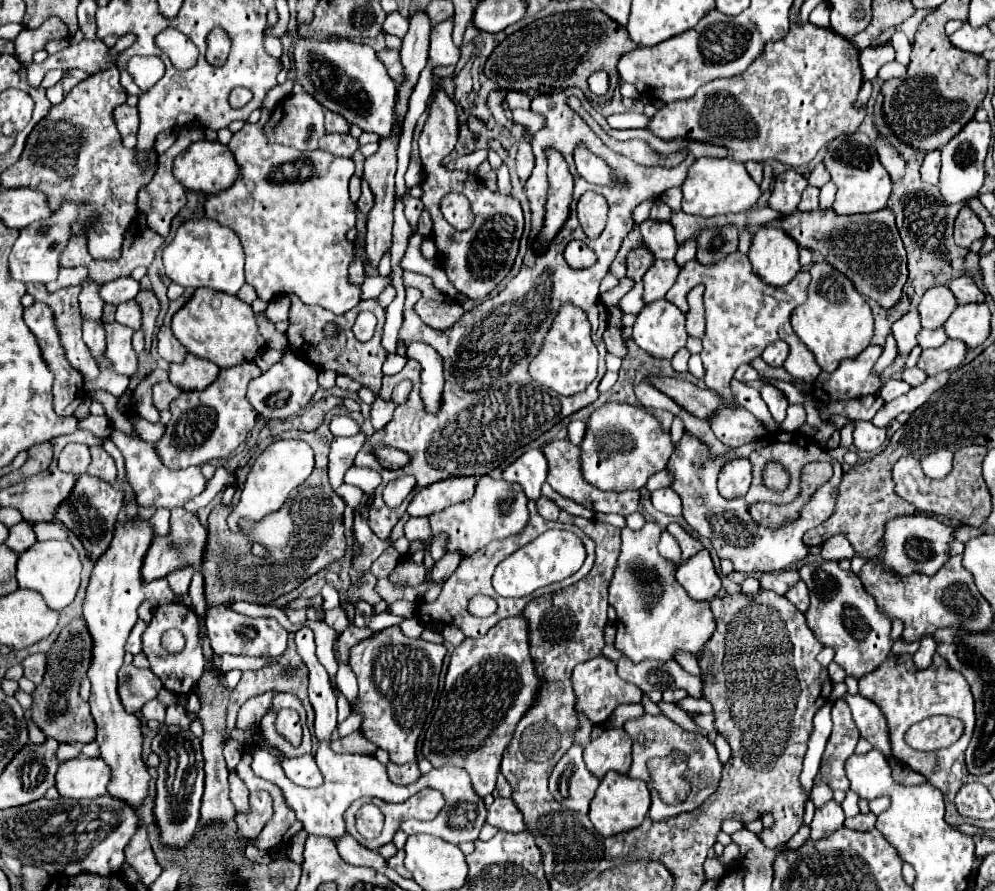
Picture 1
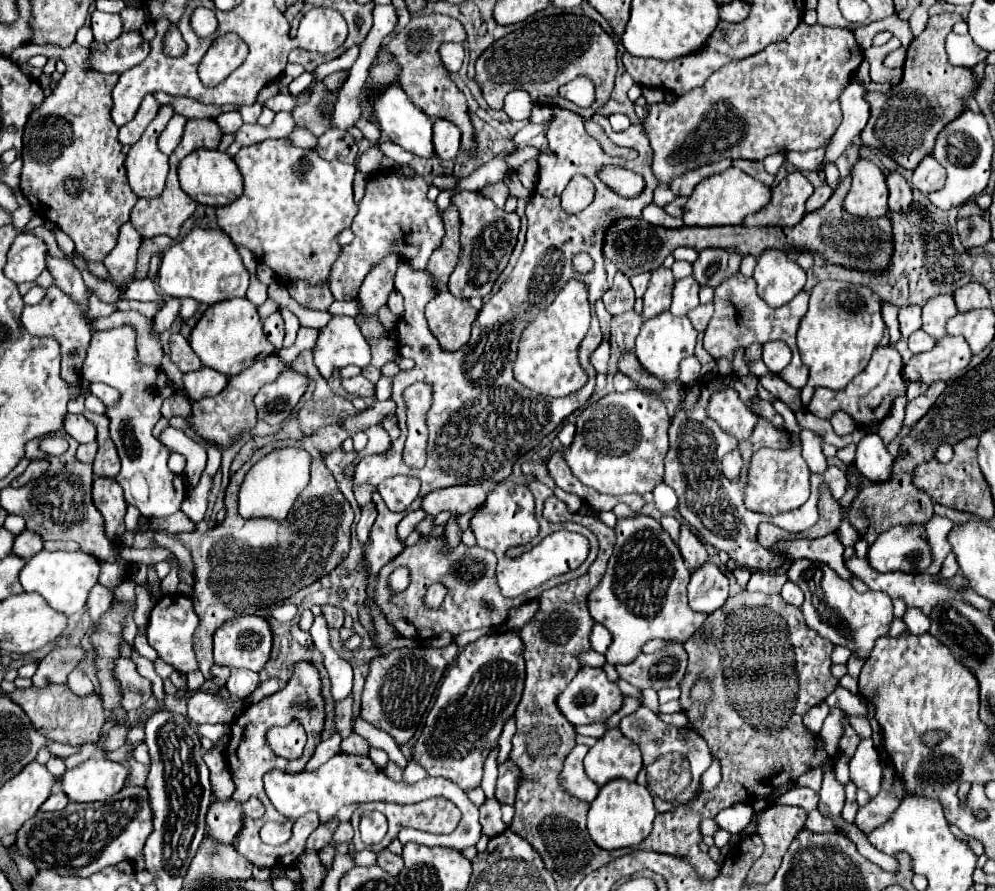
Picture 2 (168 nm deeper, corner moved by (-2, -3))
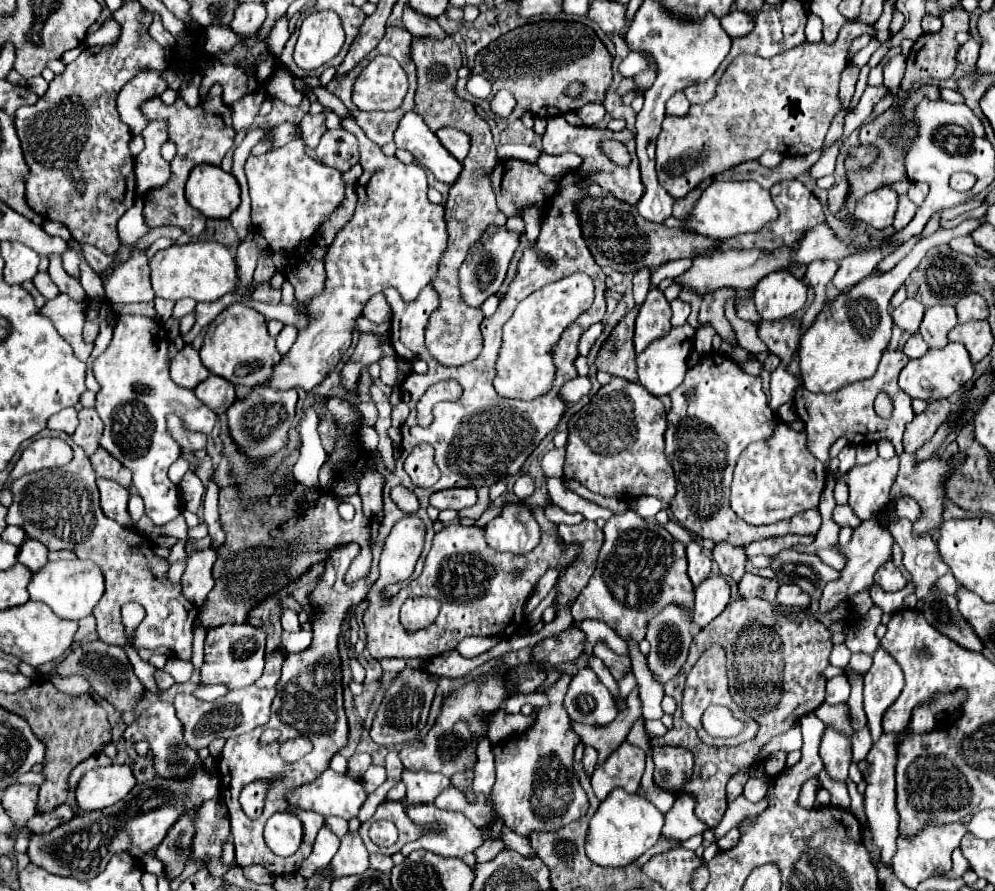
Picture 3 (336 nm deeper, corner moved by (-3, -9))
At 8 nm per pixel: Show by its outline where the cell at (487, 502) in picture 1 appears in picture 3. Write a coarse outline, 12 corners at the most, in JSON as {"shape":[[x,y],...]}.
{"shape":[[525,503],[485,525],[495,551],[529,553],[541,529]]}

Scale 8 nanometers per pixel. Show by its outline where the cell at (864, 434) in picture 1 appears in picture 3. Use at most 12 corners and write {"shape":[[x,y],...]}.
{"shape":[[899,459],[855,465],[849,505],[873,519],[887,503]]}

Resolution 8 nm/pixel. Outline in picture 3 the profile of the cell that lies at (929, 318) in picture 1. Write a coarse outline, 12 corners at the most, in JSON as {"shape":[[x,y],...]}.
{"shape":[[955,307],[925,309],[919,333],[929,347],[949,343],[947,333],[957,325]]}

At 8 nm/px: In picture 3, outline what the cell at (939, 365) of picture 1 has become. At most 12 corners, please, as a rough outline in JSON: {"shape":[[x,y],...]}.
{"shape":[[961,343],[909,361],[899,387],[935,401],[973,377]]}

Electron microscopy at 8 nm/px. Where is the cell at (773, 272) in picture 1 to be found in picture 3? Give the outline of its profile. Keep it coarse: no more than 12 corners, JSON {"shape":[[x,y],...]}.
{"shape":[[789,271],[755,285],[759,315],[775,321],[805,305],[807,285]]}

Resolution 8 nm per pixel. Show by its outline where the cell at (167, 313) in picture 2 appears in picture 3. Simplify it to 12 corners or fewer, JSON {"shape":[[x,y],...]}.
{"shape":[[181,299],[175,303],[173,319],[193,313],[195,301]]}

